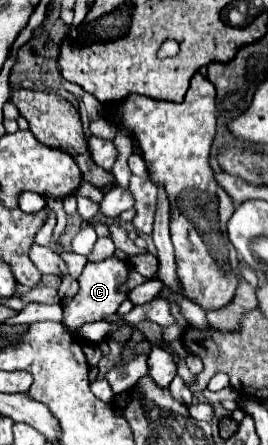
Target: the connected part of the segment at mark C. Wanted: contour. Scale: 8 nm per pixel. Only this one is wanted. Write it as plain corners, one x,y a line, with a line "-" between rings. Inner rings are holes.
111,256
107,260
101,262
87,262
81,276
79,276
79,292
63,306
63,328
67,334
73,336
73,340
85,340
81,336
81,326
89,324
89,322
101,322
107,320
107,316
115,314
117,308
121,306
123,300
127,300
127,292
123,292
121,288
125,286
129,276
129,264

